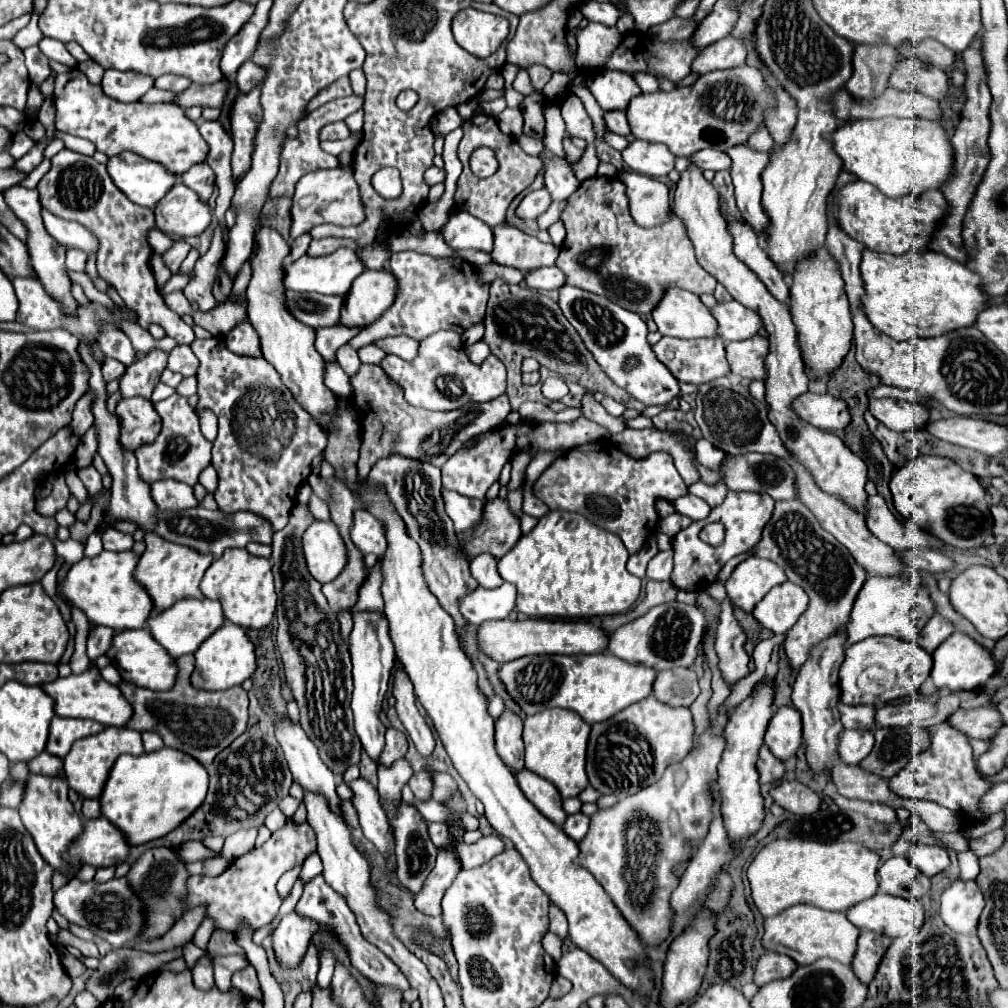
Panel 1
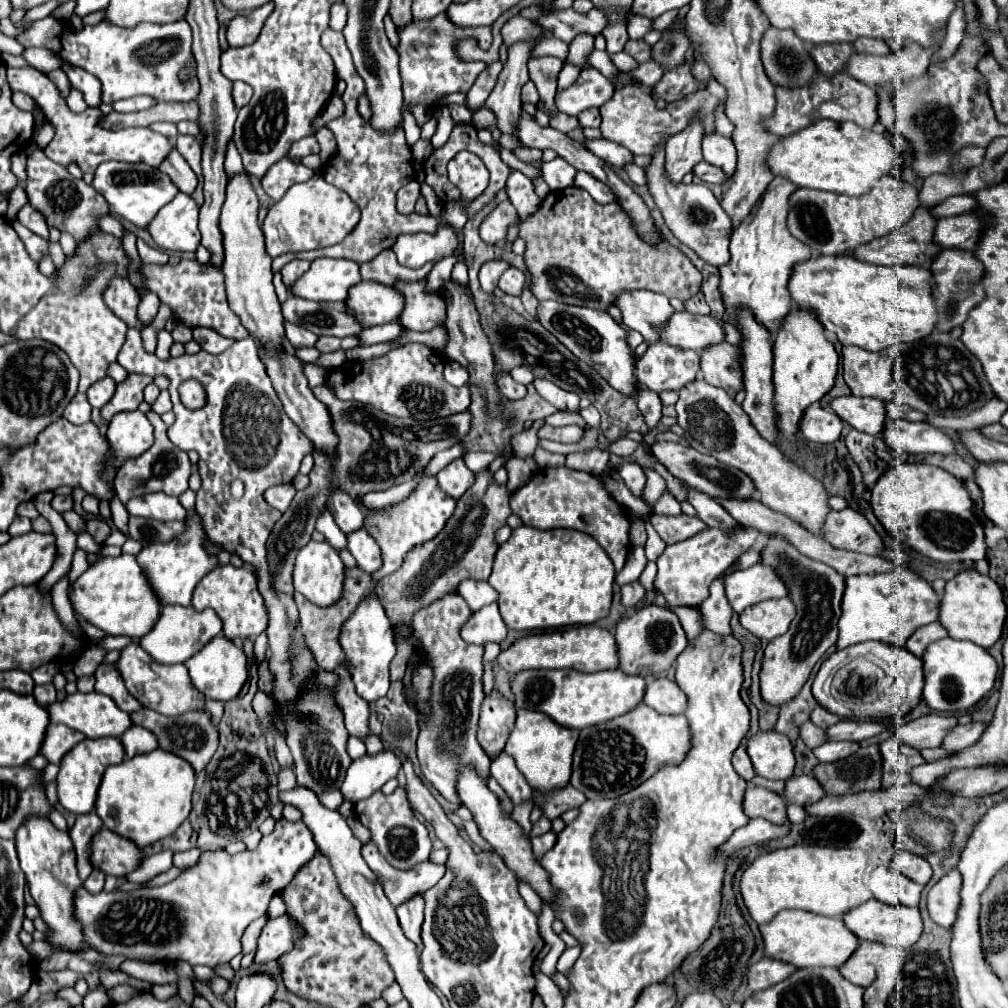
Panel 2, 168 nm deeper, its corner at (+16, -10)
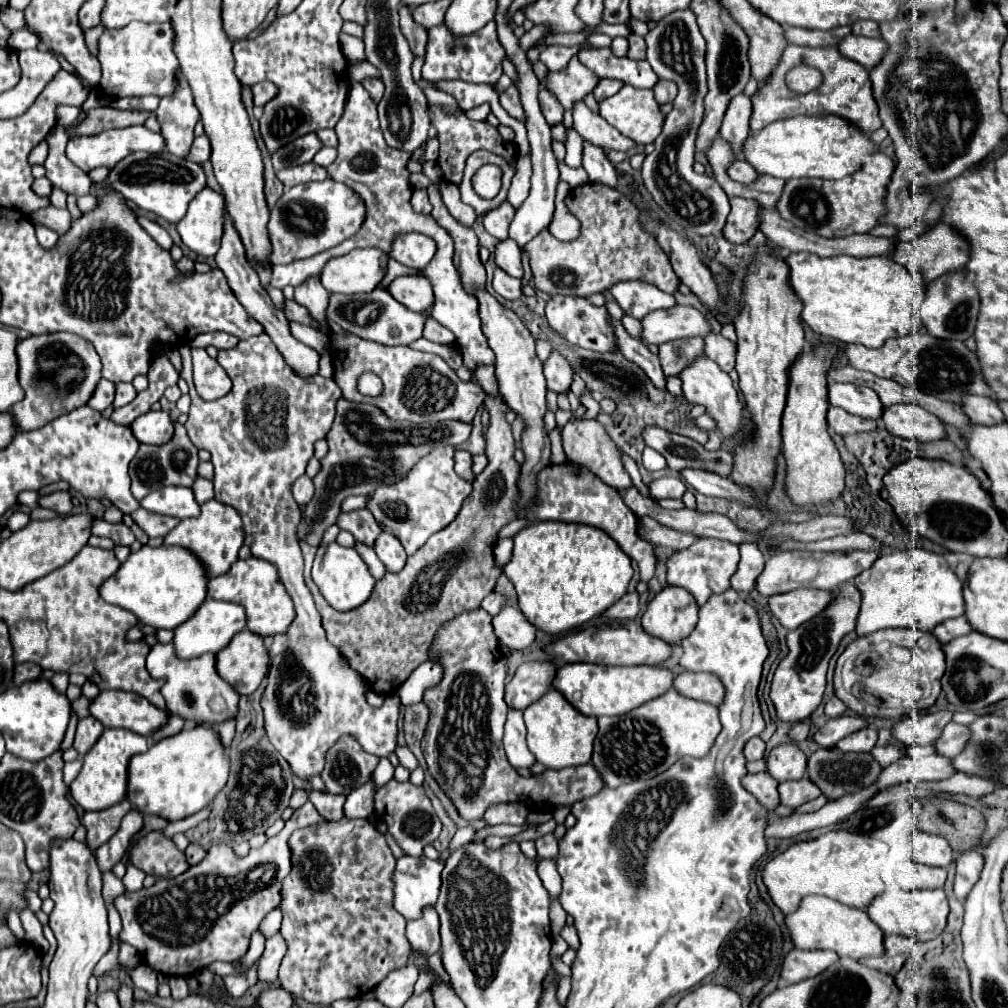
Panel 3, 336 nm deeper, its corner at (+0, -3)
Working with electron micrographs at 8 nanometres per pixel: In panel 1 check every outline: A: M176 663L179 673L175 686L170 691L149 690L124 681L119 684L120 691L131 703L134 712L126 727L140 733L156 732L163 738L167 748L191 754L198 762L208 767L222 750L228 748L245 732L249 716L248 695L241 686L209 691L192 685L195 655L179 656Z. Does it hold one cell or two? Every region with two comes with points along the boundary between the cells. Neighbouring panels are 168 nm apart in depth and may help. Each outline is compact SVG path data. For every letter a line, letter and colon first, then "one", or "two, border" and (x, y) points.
A: one

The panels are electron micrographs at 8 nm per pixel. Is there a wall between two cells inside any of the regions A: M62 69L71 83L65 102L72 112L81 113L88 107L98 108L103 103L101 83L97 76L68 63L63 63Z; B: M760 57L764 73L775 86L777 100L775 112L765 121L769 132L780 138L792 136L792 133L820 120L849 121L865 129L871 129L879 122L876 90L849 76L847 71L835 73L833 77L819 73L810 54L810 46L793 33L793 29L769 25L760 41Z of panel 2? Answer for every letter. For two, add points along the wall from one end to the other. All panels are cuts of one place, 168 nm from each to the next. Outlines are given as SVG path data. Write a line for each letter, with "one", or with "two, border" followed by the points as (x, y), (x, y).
A: two, border (71, 85), (82, 92), (83, 99), (88, 106)
B: two, border (818, 72), (808, 85), (795, 88), (775, 87)

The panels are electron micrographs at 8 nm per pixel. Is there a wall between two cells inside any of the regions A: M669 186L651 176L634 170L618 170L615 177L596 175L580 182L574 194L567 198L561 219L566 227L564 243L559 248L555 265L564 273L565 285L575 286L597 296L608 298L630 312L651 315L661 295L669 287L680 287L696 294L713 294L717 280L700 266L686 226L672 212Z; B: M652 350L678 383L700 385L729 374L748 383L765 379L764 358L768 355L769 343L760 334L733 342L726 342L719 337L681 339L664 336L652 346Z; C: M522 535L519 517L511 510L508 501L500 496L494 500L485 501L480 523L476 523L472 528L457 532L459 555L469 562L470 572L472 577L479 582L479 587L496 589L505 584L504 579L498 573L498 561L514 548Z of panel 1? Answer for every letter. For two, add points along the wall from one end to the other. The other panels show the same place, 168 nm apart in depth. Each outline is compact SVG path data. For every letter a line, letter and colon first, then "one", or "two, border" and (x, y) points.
A: two, border (615, 176), (624, 186), (631, 217), (641, 226), (659, 224), (672, 212)
B: two, border (726, 342), (724, 344), (725, 360), (730, 373)
C: two, border (497, 561), (489, 553), (485, 552), (480, 553), (470, 562)

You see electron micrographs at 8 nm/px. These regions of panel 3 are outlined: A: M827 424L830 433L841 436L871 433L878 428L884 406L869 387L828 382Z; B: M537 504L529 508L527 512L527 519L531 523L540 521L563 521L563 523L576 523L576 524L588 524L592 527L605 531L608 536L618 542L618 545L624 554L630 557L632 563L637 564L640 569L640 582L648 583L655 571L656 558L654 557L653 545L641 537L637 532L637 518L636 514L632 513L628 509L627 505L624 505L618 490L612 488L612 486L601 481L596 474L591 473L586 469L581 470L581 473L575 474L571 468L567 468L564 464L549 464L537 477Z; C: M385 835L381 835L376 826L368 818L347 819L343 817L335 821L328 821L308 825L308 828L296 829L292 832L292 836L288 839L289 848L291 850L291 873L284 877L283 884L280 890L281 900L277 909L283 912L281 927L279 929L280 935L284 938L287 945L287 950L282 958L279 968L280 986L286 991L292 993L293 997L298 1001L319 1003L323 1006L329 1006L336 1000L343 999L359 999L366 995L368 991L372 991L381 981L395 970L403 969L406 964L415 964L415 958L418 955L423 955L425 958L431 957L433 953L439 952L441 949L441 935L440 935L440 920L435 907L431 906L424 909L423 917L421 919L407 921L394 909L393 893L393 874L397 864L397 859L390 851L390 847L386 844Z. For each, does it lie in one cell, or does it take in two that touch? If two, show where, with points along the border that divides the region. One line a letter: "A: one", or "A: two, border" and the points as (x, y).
A: two, border (829, 406), (843, 408), (852, 414), (879, 421)
B: one
C: two, border (407, 921), (404, 936), (410, 949), (409, 963)

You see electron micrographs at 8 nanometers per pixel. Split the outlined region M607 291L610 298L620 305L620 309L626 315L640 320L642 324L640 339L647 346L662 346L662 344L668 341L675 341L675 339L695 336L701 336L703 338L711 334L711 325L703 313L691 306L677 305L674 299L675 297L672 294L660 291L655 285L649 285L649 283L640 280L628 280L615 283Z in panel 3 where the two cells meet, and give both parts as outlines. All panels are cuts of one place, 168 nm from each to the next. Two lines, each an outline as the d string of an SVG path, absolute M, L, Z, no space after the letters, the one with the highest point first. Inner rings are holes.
M620 281L607 291L610 298L620 305L620 309L626 315L636 319L642 319L652 311L668 309L676 305L672 294L664 293L655 285L649 285L645 281Z
M676 304L672 308L652 311L639 320L642 324L640 339L647 346L662 346L675 339L703 338L711 334L711 325L706 316L691 306Z

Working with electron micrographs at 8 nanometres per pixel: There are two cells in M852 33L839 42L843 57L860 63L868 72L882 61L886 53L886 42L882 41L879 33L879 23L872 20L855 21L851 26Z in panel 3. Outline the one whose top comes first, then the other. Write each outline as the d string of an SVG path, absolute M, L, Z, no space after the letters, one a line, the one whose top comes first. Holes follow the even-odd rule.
M860 20L855 21L855 24L851 26L852 33L854 35L860 35L863 37L880 38L879 23L872 20Z
M850 33L839 42L839 46L836 48L839 49L843 57L860 63L870 72L875 65L882 61L887 45L881 38L863 37Z

